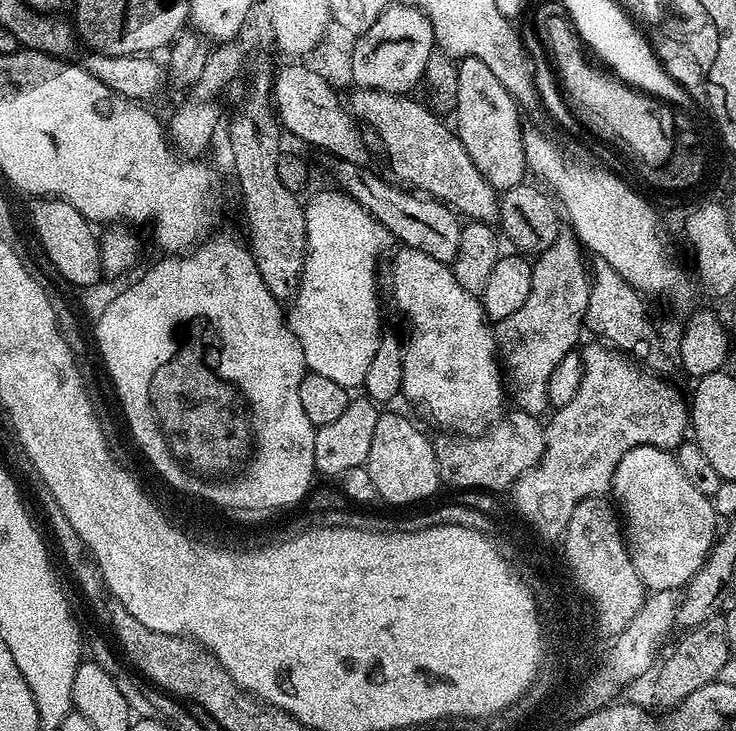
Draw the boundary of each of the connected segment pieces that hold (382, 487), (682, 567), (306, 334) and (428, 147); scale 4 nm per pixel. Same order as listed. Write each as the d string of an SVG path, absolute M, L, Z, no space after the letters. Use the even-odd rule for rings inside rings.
M381 411L378 422L374 425L374 439L370 442L367 469L371 480L374 481L377 497L388 504L416 504L427 496L436 492L436 487L441 487L440 467L436 461L436 450L433 441L428 441L428 436L412 420L407 420L400 412Z
M654 446L631 448L618 462L618 470L612 479L611 495L616 495L619 515L626 529L628 552L634 562L634 570L642 578L645 589L652 592L680 590L694 578L694 574L704 565L704 560L718 539L716 523L718 517L712 509L709 497L690 483L690 478L682 474L675 455L669 449Z
M343 191L336 192L316 192L304 204L304 218L306 220L306 242L308 243L308 253L304 259L304 272L300 276L300 286L296 289L295 296L290 301L290 307L286 312L288 327L291 328L294 338L302 346L304 355L304 366L308 372L322 374L322 378L330 378L330 382L338 382L338 386L349 390L359 389L366 378L366 370L370 370L370 361L374 358L374 350L378 350L378 342L382 335L380 329L380 296L376 293L376 263L380 260L380 255L387 250L390 245L388 231L381 226L373 216L369 216L367 210L358 206L351 198L345 196Z
M356 88L353 93L346 100L347 107L365 129L368 127L376 132L388 159L388 168L393 172L391 175L401 185L442 201L453 212L472 222L492 222L499 217L497 189L482 178L478 166L474 166L474 162L470 162L470 154L466 154L466 146L462 146L455 131L449 125L447 128L427 103L419 104L408 94L379 92L373 88Z

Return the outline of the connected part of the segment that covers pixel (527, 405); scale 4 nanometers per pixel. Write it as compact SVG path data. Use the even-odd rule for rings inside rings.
M561 234L549 248L539 253L532 265L530 298L526 298L518 314L510 314L510 318L499 321L494 328L498 360L506 377L511 403L513 400L519 411L537 418L543 417L550 408L548 387L554 366L581 343L580 328L582 332L585 327L590 272L580 252L582 245L575 235Z

